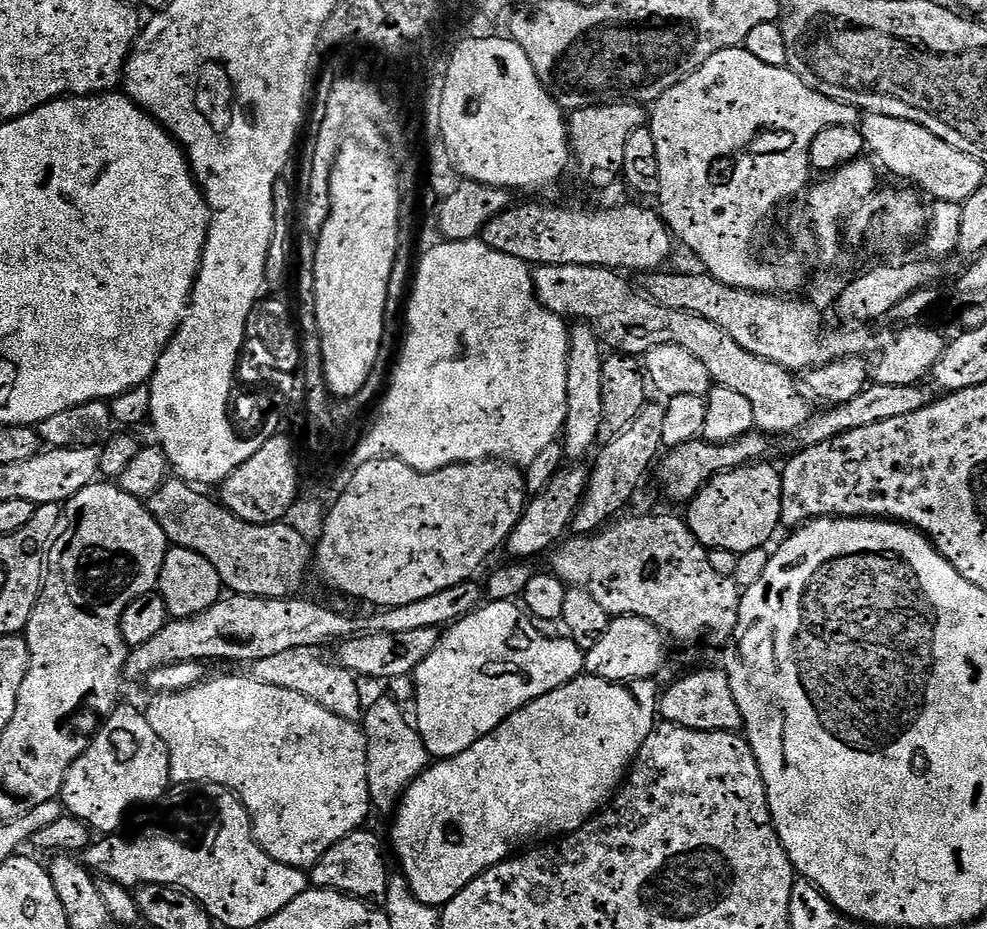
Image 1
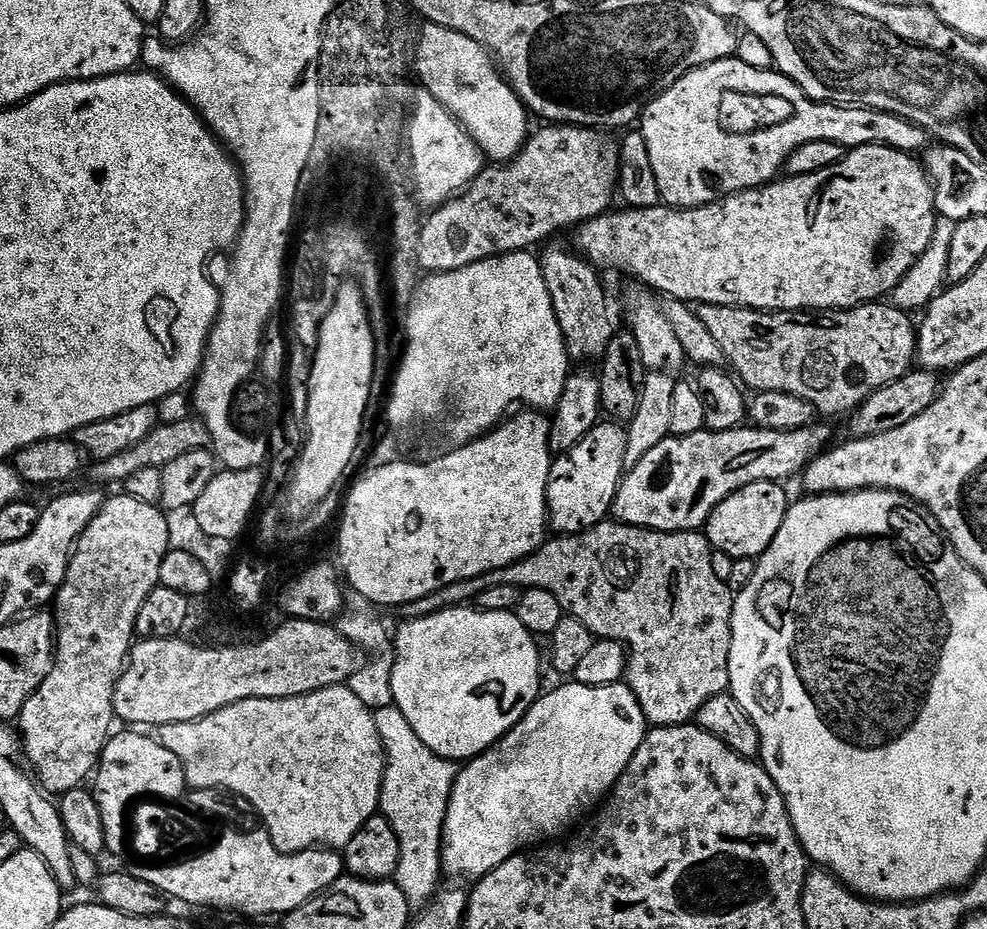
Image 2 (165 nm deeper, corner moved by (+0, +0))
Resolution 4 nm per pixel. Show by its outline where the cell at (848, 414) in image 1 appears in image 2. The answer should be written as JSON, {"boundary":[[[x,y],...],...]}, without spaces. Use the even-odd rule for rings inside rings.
{"boundary":[[[813,422],[808,427],[802,430],[766,430],[765,428],[757,428],[755,426],[741,426],[738,428],[731,428],[725,432],[695,432],[689,436],[674,436],[669,435],[667,440],[658,442],[658,446],[654,446],[654,450],[650,450],[650,454],[646,454],[646,458],[642,458],[642,462],[631,465],[627,469],[626,475],[620,482],[620,489],[616,491],[616,501],[612,503],[611,515],[615,517],[619,523],[630,524],[634,527],[648,528],[651,531],[660,532],[695,532],[703,529],[707,525],[710,514],[714,514],[714,510],[722,503],[727,496],[734,494],[738,490],[742,490],[742,486],[750,486],[754,482],[762,482],[763,480],[774,480],[777,482],[787,481],[787,476],[803,473],[807,468],[808,463],[829,445],[833,443],[832,428],[828,422]]]}

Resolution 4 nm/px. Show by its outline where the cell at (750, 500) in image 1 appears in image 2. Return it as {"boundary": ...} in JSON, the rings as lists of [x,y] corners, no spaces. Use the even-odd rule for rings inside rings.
{"boundary":[[[763,480],[742,486],[742,490],[727,496],[714,514],[710,514],[706,525],[706,537],[712,548],[730,554],[735,561],[763,556],[770,542],[774,542],[790,507],[784,487],[783,483]]]}

